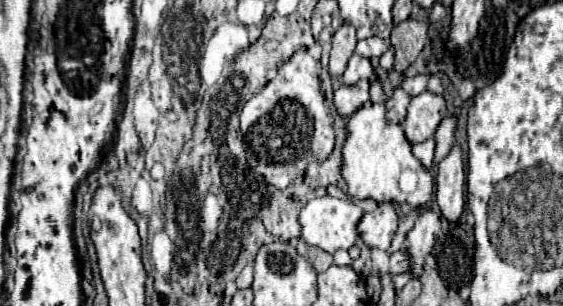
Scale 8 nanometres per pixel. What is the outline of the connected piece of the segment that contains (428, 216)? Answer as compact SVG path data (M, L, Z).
M426 208L414 222L414 228L408 232L408 254L410 254L410 270L412 276L422 274L422 264L428 252L432 250L438 234L442 230L442 216L438 208Z

